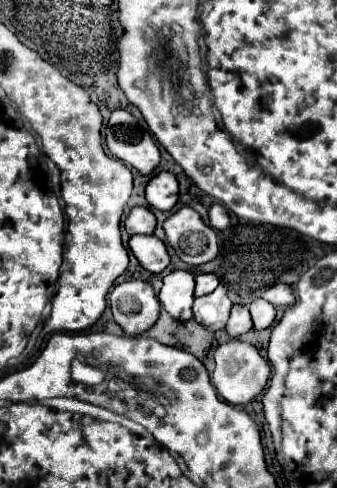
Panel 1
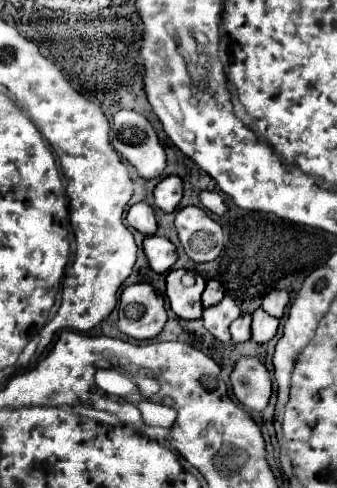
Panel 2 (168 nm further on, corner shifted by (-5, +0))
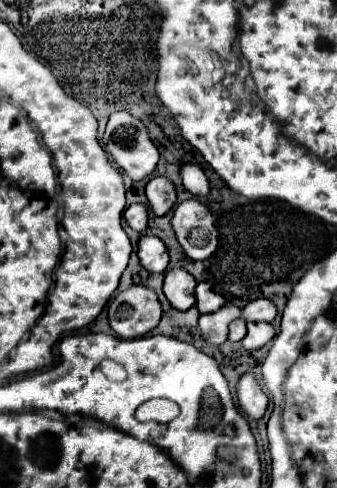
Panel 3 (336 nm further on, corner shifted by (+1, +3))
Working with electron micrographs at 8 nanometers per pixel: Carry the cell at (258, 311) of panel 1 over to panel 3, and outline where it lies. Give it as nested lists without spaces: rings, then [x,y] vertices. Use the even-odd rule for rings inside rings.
[[[248,323],[248,333],[242,339],[242,347],[256,351],[264,347],[274,337],[274,327],[270,323]]]

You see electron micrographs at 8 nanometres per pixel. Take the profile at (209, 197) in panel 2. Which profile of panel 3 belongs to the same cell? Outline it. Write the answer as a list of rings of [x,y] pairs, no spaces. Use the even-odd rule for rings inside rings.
[[[182,163],[180,165],[180,177],[182,177],[184,187],[190,193],[194,193],[198,197],[208,195],[210,185],[208,185],[208,179],[206,179],[206,175],[204,175],[200,165],[196,165],[196,163]]]

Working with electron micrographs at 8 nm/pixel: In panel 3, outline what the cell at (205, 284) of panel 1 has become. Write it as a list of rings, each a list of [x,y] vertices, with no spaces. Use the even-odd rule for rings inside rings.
[[[198,283],[196,287],[196,307],[200,313],[214,313],[218,309],[222,309],[228,303],[226,297],[222,297],[220,293],[212,291],[212,287],[208,283]]]

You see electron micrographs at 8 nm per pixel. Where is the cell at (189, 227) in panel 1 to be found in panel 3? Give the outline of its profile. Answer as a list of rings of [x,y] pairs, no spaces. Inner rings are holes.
[[[198,199],[184,201],[174,209],[172,227],[184,253],[194,261],[208,259],[219,247],[215,217]]]

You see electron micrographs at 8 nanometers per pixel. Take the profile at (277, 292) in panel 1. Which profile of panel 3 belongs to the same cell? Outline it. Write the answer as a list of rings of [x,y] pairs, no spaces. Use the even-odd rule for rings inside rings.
[[[258,297],[254,301],[250,301],[244,309],[242,309],[242,319],[244,321],[264,321],[264,323],[272,323],[276,317],[276,305],[266,299],[266,297]]]

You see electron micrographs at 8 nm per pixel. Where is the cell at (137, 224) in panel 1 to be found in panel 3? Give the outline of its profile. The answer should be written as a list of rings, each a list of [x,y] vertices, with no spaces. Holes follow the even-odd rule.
[[[134,203],[130,205],[126,211],[124,211],[124,219],[126,223],[134,229],[134,231],[144,231],[146,229],[146,223],[148,223],[148,211],[142,203]]]

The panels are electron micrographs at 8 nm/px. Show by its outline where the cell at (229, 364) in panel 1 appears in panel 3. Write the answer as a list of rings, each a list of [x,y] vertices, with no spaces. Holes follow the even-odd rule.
[[[244,373],[240,377],[236,391],[238,391],[238,401],[240,401],[240,407],[244,409],[244,413],[258,421],[268,409],[268,397],[264,395],[262,385],[256,381],[256,377],[252,373]]]

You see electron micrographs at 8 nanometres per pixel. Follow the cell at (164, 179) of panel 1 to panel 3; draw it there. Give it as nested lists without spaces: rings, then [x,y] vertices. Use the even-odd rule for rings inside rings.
[[[154,177],[146,185],[146,197],[154,215],[166,215],[176,203],[176,189],[166,177]]]

